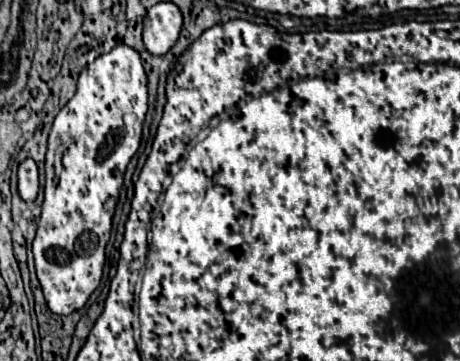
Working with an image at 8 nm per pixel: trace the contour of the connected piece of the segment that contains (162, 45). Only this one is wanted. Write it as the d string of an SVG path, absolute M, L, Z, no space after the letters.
M158 2L144 18L144 44L150 54L166 54L178 40L182 12L174 2Z

